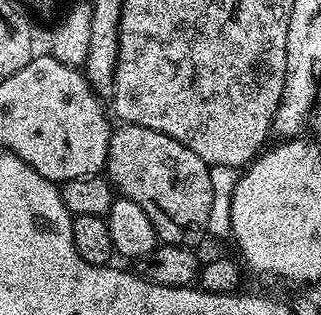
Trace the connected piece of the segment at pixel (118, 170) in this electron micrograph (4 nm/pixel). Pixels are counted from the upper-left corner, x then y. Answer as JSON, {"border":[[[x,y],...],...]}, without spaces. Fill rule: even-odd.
{"border":[[[120,124],[111,135],[105,173],[122,196],[137,203],[137,207],[141,207],[141,211],[149,215],[156,238],[162,244],[197,246],[211,221],[211,208],[215,205],[215,181],[211,178],[213,169],[204,163],[201,155],[193,155],[189,147],[177,143],[177,139],[161,131],[153,131],[140,125]]]}

